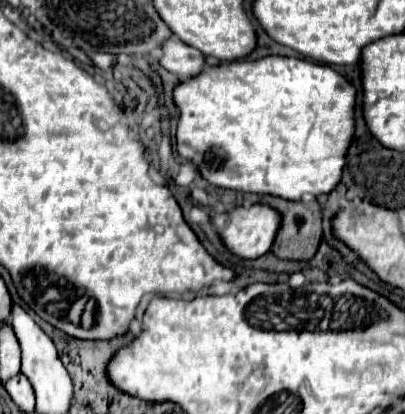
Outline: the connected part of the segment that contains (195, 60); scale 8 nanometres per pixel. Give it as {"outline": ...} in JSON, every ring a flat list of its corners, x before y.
{"outline":[[178,37,168,39,162,45,164,57,160,59,160,65,166,67,172,75,180,77,182,81,196,77,206,67,206,57,202,51,178,41]]}

